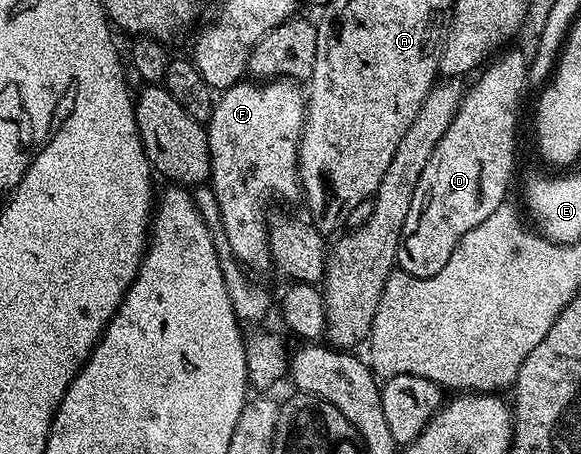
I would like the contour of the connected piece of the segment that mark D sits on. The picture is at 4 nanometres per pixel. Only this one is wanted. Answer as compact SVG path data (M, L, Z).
M518 50L501 54L473 79L474 87L463 93L452 124L448 124L448 132L440 136L436 148L432 148L432 156L428 156L428 164L424 164L424 172L420 172L420 180L416 180L412 204L400 232L396 263L397 269L408 272L413 278L436 276L436 272L448 264L448 256L452 256L462 237L472 232L476 224L484 224L484 220L488 220L488 216L492 216L492 212L496 212L496 208L507 201L506 189L514 174L514 133L518 130L518 105L522 102L522 89L526 90L528 86L528 58Z

